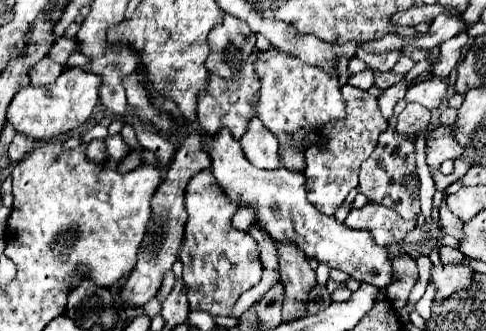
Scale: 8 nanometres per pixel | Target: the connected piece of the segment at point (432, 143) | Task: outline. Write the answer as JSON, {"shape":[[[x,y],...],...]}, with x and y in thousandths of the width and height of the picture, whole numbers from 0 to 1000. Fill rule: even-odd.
{"shape":[[[938,378],[893,390],[881,414],[877,450],[881,450],[877,492],[885,498],[885,511],[901,511],[905,492],[918,480],[942,480],[955,444],[938,426]]]}

